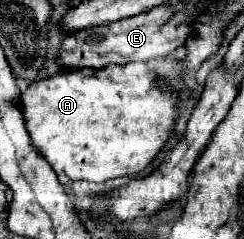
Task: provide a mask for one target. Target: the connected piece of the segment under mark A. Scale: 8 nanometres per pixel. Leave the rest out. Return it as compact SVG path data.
M134 62L126 66L110 64L102 70L88 68L78 72L60 72L56 76L32 82L24 92L20 92L18 98L32 146L56 174L66 174L70 180L104 182L118 176L138 174L166 144L180 108L180 100L174 92L162 92L152 86L150 80L152 72L146 64Z

